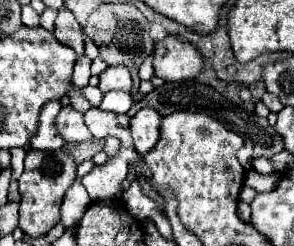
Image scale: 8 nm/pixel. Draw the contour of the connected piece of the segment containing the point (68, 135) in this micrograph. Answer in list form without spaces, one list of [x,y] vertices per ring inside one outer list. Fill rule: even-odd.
[[[62,107],[56,127],[62,133],[64,141],[68,143],[82,143],[82,141],[92,141],[92,133],[88,131],[84,123],[84,115],[72,107]]]

